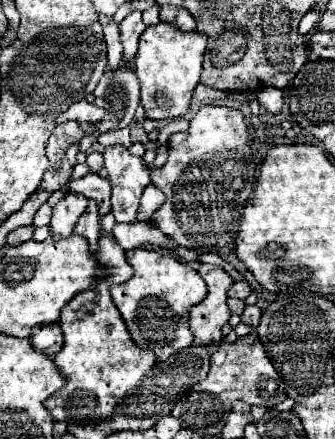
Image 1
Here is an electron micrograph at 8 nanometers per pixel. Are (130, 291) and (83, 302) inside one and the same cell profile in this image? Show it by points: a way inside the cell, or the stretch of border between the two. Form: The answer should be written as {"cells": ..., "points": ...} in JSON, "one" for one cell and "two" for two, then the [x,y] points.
{"cells":"two","points":[[125,250],[126,259],[133,267],[133,275],[129,281],[115,284],[110,289],[110,295],[126,324],[132,341],[138,346]]}

